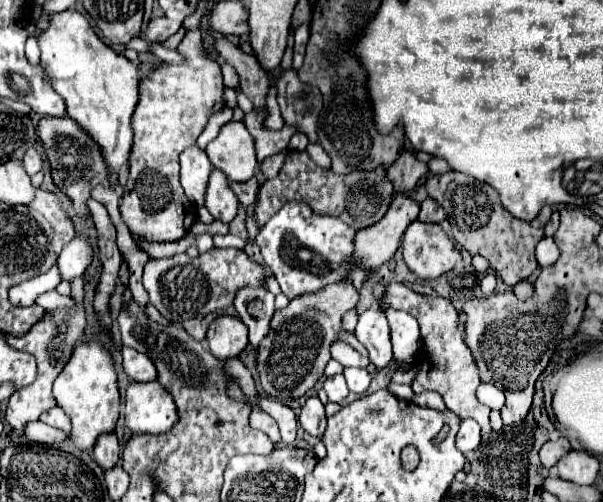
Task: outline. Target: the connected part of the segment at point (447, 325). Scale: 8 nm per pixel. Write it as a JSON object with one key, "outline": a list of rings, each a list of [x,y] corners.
{"outline":[[[388,283],[384,295],[380,297],[380,305],[384,309],[404,309],[410,315],[414,315],[420,325],[420,337],[424,343],[422,351],[426,355],[426,361],[418,363],[416,377],[410,383],[412,391],[414,393],[422,393],[428,389],[438,391],[444,397],[444,403],[450,411],[454,411],[460,419],[466,419],[466,417],[476,419],[478,425],[482,427],[482,435],[484,437],[490,435],[492,431],[488,421],[490,409],[486,405],[480,405],[476,399],[476,387],[480,385],[478,367],[468,345],[464,343],[464,330],[458,327],[458,311],[454,309],[454,305],[444,297],[420,295],[408,289],[404,283]]]}

